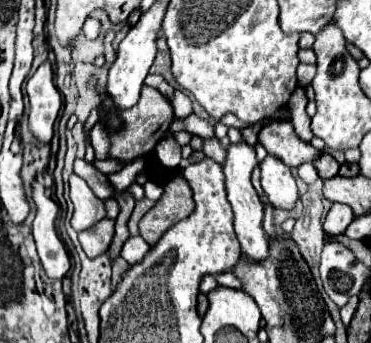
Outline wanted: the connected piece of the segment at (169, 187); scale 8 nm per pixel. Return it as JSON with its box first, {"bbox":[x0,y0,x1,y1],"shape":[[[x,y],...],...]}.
{"bbox":[140,169,194,245],"shape":[[[182,169],[164,185],[164,195],[160,201],[140,219],[140,235],[148,245],[160,241],[164,231],[168,231],[178,221],[186,219],[194,211],[192,189],[184,181]]]}

